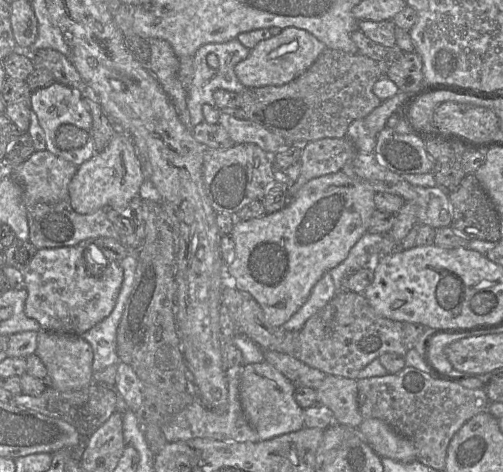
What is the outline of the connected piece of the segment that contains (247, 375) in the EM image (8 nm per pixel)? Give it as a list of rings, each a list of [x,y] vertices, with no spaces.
[[[265,360],[244,365],[240,380],[240,402],[246,419],[261,441],[305,428],[304,409],[294,398],[295,387],[292,381]]]

